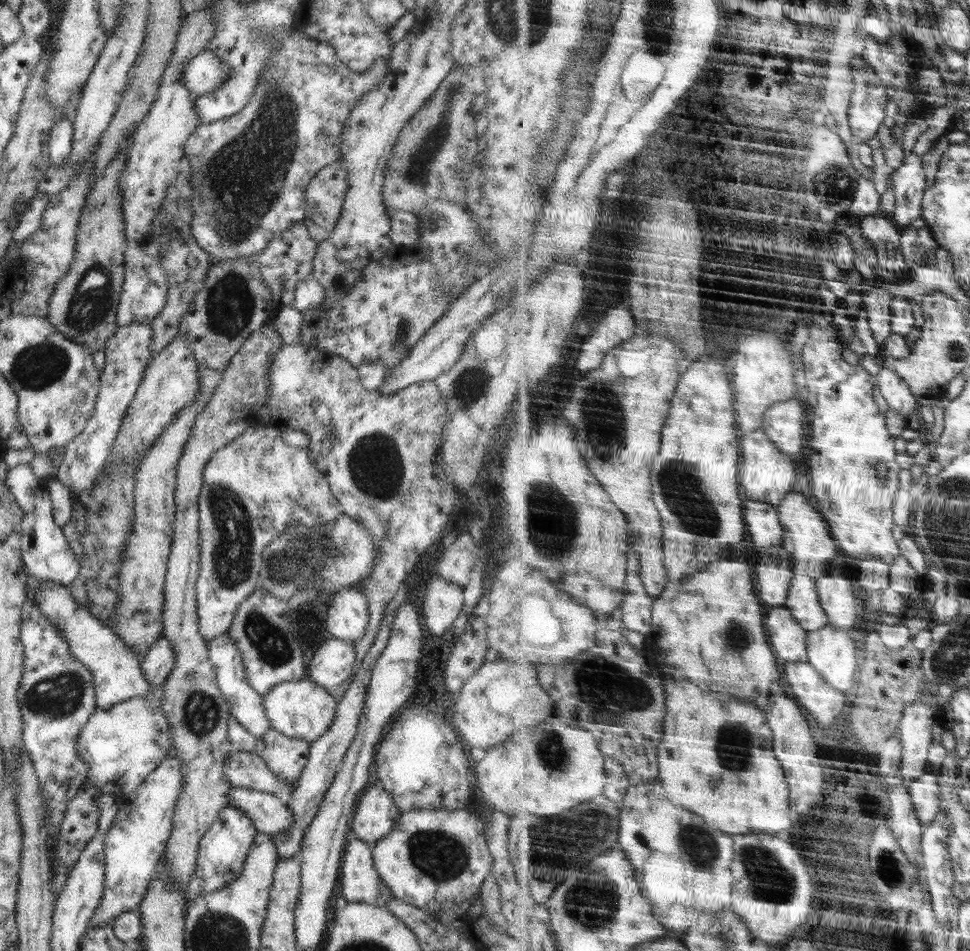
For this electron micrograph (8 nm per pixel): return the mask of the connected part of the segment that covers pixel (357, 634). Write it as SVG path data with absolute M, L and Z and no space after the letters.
M351 588L336 591L327 614L328 632L334 638L352 644L366 634L370 614L364 593Z

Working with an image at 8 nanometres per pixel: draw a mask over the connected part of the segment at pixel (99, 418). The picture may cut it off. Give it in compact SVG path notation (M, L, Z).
M132 323L128 326L119 326L115 333L106 341L105 344L105 366L99 378L99 389L92 416L86 421L83 431L77 434L65 448L65 455L58 464L54 478L58 479L62 485L68 487L72 495L79 496L84 490L91 490L98 482L99 474L104 463L108 460L112 445L117 439L123 416L136 394L138 385L146 370L151 358L152 327L148 324Z

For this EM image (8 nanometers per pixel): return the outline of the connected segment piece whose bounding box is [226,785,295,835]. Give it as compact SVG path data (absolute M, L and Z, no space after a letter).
M231 786L227 804L239 808L250 820L258 833L283 833L293 825L293 812L287 803L281 803L272 793Z

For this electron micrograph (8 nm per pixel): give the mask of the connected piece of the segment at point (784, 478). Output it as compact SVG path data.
M762 428L748 433L744 437L744 464L740 469L740 482L744 486L747 499L768 502L780 507L784 500L793 493L798 482L798 466L792 455L786 454Z

